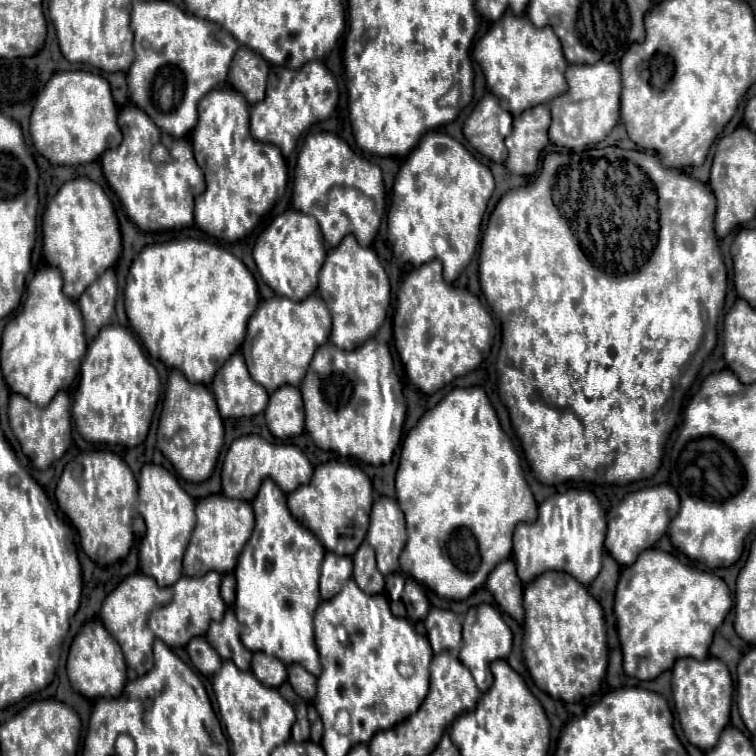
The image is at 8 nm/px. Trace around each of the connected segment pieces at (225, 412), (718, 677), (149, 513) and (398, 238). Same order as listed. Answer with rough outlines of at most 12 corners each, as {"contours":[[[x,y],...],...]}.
{"contours":[[[241,353],[213,379],[221,417],[265,411],[267,391],[247,373]],[[715,657],[675,661],[671,687],[689,743],[713,749],[733,681]],[[159,465],[139,473],[141,571],[181,577],[195,499]],[[447,133],[401,165],[395,257],[439,259],[453,283],[477,249],[495,181]]]}

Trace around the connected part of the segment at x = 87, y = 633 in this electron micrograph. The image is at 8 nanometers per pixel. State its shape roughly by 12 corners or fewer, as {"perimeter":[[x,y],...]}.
{"perimeter":[[101,621],[85,623],[67,657],[71,687],[119,697],[127,665]]}

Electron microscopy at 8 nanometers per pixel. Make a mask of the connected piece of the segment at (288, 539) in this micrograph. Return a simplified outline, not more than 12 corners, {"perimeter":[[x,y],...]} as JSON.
{"perimeter":[[263,481],[235,567],[241,641],[319,675],[325,549]]}

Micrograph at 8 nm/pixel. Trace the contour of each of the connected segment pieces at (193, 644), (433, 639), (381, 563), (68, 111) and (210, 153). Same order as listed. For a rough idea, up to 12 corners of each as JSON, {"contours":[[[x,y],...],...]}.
{"contours":[[[195,637],[187,645],[191,663],[213,675],[221,657],[205,637]],[[433,607],[425,627],[433,653],[461,645],[453,611]],[[377,497],[367,541],[383,575],[399,571],[405,517],[397,501]],[[55,73],[29,133],[51,165],[83,165],[121,141],[107,79]],[[225,87],[199,103],[197,227],[243,239],[287,185],[280,149],[249,135]]]}

